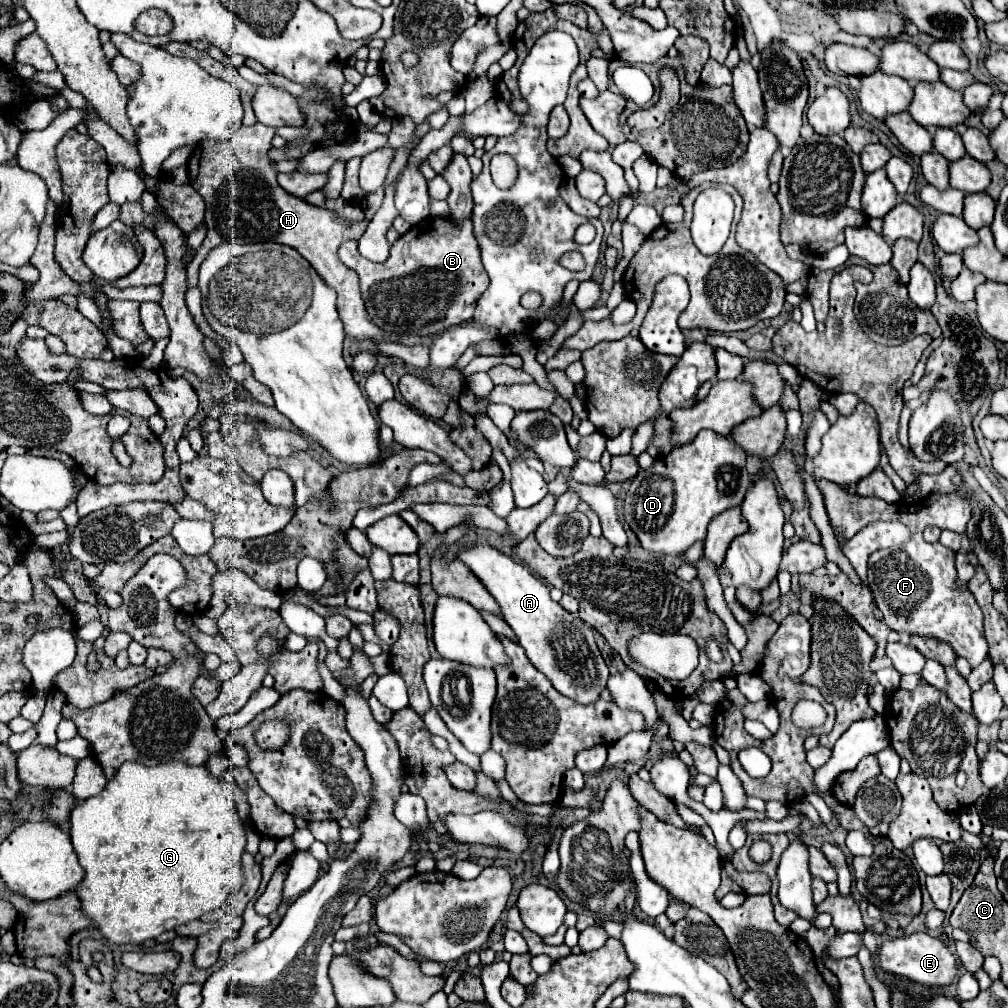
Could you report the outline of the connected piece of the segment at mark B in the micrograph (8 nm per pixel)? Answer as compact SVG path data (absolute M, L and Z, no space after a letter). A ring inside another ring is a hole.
M426 218L420 224L412 226L404 236L400 236L392 248L390 256L384 264L370 262L360 256L358 242L348 240L338 250L340 260L352 268L360 278L362 298L366 302L366 312L370 320L388 334L416 334L416 336L434 336L444 328L470 322L474 316L474 308L482 292L488 288L488 274L480 262L478 242L472 234L472 222L464 220L462 224L454 224L448 218Z

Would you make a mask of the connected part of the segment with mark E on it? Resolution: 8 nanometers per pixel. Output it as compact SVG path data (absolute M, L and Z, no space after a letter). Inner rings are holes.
M914 932L908 938L892 938L886 940L878 948L878 968L886 974L892 974L896 978L908 980L912 984L924 986L924 988L942 988L950 986L956 978L958 964L954 954L946 948L946 944L938 938L928 936L926 932Z

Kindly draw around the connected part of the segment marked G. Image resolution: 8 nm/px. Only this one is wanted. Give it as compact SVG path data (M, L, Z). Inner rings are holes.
M124 762L118 770L118 774L106 784L106 788L84 802L80 802L72 814L70 814L70 838L74 844L74 850L78 854L78 862L84 868L84 878L76 888L80 910L88 920L94 922L94 926L100 930L100 934L112 942L112 944L142 944L150 938L158 938L166 930L174 930L190 920L200 918L202 914L216 910L222 906L222 902L236 892L242 886L242 852L246 846L246 836L242 828L242 820L236 812L236 802L232 798L230 786L214 780L206 766L190 766L190 764L160 764L160 766L144 766L136 762Z

